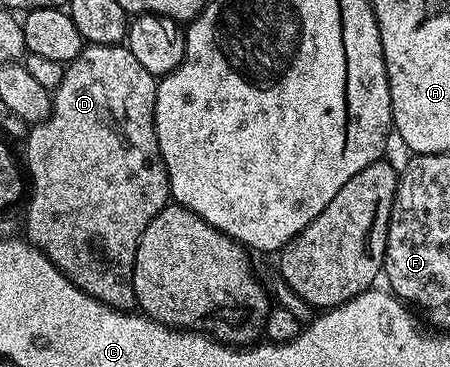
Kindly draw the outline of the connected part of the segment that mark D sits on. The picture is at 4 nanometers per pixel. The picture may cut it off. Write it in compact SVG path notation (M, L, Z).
M88 44L81 50L73 62L67 63L64 76L52 94L52 114L45 122L37 122L29 129L26 141L23 143L24 154L28 157L26 174L30 179L30 197L28 202L28 234L27 241L31 242L37 250L42 251L57 268L67 276L82 292L86 292L94 300L106 304L115 310L132 312L137 309L136 293L132 277L134 276L134 260L138 252L138 244L142 240L142 232L162 212L162 208L169 205L170 191L168 188L168 173L166 164L158 148L158 136L154 124L154 104L156 103L157 75L146 72L142 63L128 50L127 45L107 46L106 44Z

